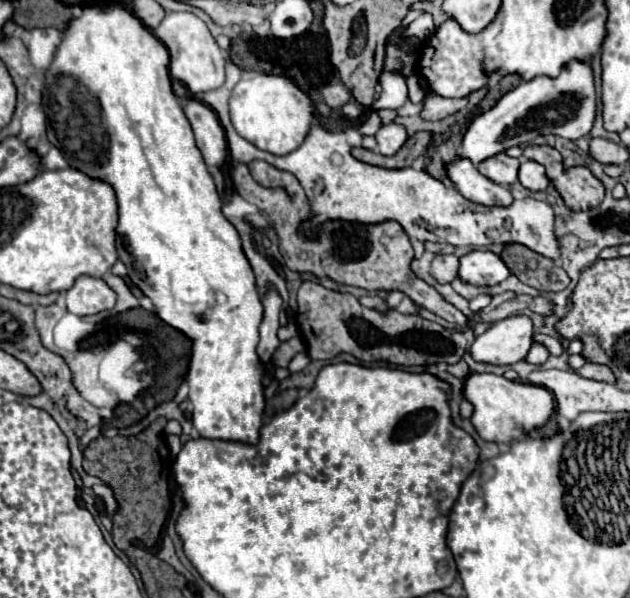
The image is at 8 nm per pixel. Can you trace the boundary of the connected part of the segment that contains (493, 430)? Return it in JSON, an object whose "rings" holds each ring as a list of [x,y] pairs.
{"rings":[[[469,372],[463,378],[461,394],[473,406],[471,424],[477,434],[487,442],[497,444],[507,444],[513,438],[525,436],[525,432],[531,432],[537,424],[545,424],[555,410],[553,396],[545,388],[523,382],[511,382],[503,376],[487,372]]]}

